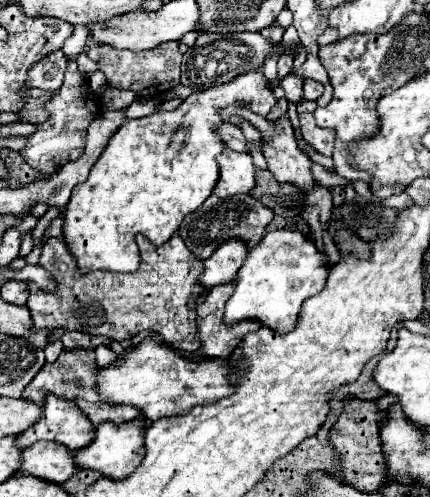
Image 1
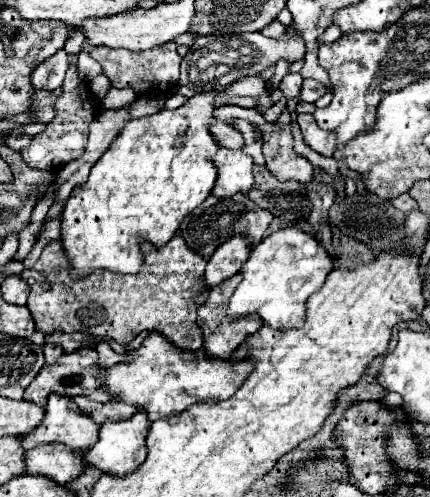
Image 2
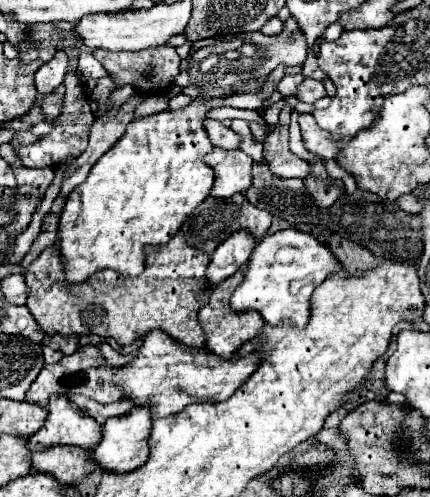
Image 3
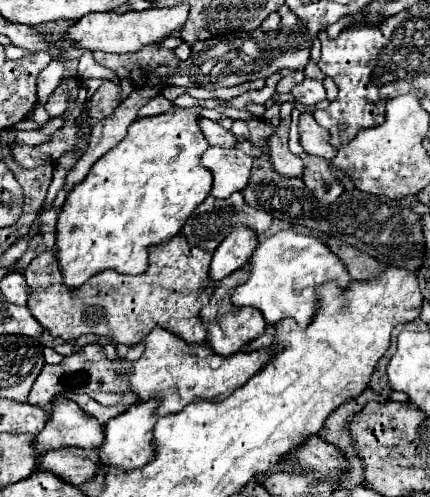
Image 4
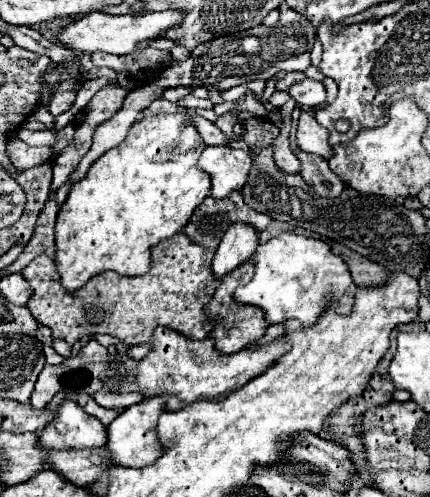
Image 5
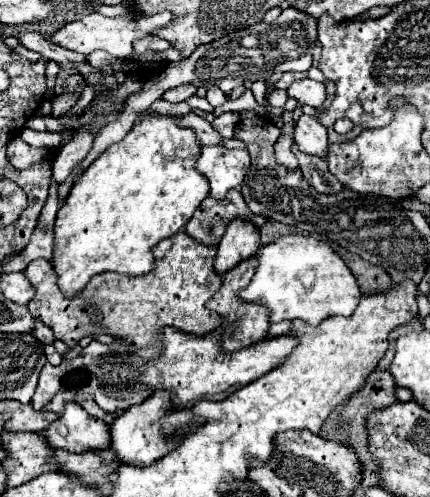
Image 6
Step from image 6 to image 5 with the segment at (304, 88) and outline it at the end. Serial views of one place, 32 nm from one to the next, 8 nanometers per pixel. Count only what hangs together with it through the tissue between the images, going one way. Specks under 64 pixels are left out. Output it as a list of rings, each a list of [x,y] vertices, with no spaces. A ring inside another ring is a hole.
[[[304,78],[302,82],[296,82],[290,88],[290,96],[300,104],[300,106],[318,106],[326,100],[326,90],[322,82]]]

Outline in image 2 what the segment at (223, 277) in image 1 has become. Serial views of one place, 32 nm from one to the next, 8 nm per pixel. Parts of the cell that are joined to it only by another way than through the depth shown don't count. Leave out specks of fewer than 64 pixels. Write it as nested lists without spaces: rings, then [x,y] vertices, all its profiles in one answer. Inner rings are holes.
[[[232,236],[232,240],[228,240],[228,244],[222,244],[220,248],[216,248],[216,252],[210,256],[208,264],[206,264],[206,272],[204,272],[204,282],[208,286],[218,286],[222,282],[226,282],[228,278],[232,278],[244,264],[244,260],[250,254],[250,244],[244,236]]]

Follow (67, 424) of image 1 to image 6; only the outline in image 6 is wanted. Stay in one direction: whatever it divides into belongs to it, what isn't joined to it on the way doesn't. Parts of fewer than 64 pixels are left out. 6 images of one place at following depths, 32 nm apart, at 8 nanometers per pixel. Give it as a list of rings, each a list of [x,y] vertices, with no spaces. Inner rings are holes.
[[[66,402],[64,412],[44,430],[44,440],[50,448],[64,448],[68,452],[84,452],[94,448],[108,448],[108,424],[90,416],[76,402]]]

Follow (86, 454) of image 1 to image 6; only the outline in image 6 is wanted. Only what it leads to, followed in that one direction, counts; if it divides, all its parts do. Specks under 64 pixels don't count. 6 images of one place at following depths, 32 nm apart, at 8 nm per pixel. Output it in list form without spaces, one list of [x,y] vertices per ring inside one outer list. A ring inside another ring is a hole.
[[[156,392],[148,400],[144,400],[138,406],[128,408],[128,412],[122,412],[112,424],[110,424],[110,448],[116,452],[120,464],[128,466],[150,466],[160,456],[172,450],[174,440],[164,440],[160,432],[160,418],[162,414],[172,412],[170,408],[170,392]]]

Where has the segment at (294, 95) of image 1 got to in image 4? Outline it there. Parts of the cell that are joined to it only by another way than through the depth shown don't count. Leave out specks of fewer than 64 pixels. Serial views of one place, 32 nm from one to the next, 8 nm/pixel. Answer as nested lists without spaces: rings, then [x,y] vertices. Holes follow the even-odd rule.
[[[302,72],[288,74],[288,76],[284,76],[284,78],[278,82],[276,92],[278,92],[278,94],[288,94],[288,92],[292,92],[292,88],[294,88],[296,84],[300,84],[302,80],[304,80],[304,74],[302,74]]]

